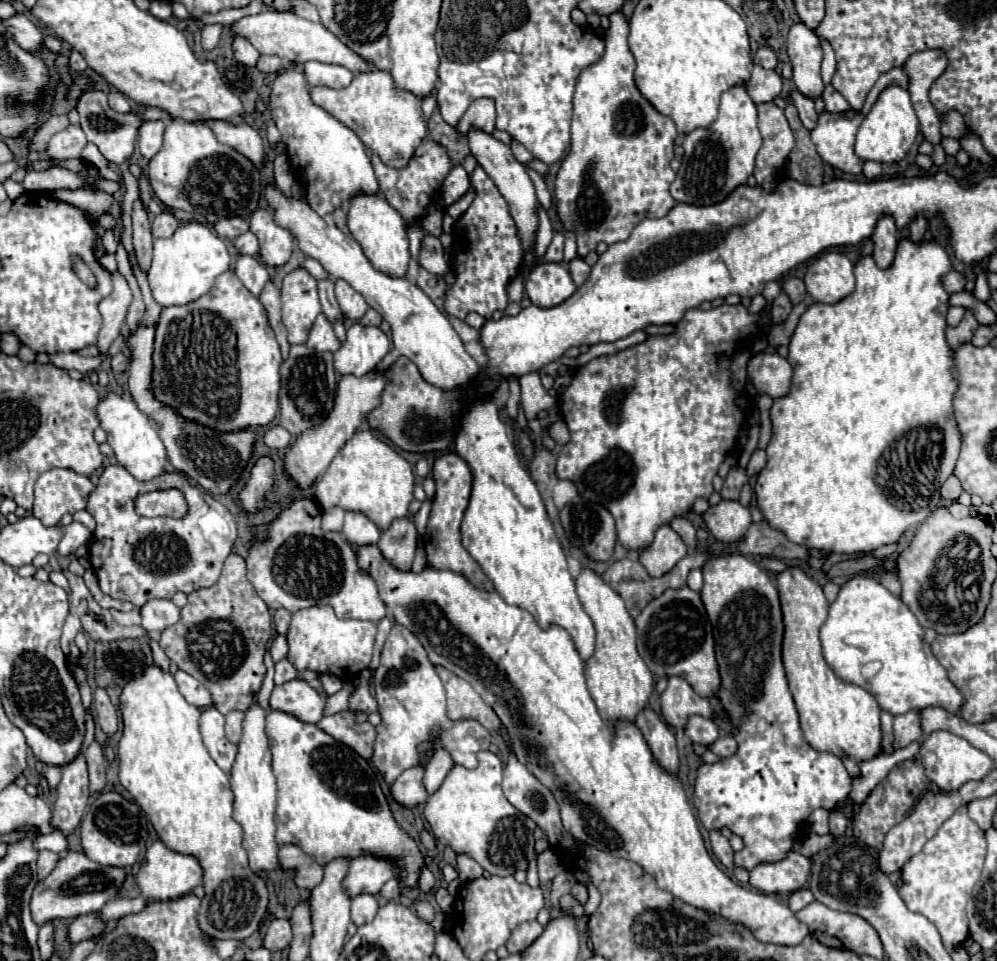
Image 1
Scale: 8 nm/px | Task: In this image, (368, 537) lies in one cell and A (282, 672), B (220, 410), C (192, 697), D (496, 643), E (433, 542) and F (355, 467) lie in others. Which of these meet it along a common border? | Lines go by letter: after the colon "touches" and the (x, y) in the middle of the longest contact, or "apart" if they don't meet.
A: apart
B: apart
C: apart
D: touches (365, 544)
E: apart
F: touches (367, 516)

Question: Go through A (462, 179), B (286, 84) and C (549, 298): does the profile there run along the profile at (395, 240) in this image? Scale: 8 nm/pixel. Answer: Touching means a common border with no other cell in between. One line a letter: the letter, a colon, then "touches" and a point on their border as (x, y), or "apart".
A: apart
B: touches (361, 193)
C: apart

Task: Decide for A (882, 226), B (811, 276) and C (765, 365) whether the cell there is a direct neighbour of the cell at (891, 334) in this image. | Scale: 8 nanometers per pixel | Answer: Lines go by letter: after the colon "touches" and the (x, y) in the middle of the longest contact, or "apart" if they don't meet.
A: touches (891, 261)
B: touches (843, 297)
C: touches (790, 382)

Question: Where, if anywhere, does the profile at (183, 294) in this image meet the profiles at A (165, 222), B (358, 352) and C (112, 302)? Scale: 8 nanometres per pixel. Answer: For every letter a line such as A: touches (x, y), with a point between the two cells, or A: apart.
A: touches (170, 236)
B: apart
C: apart

